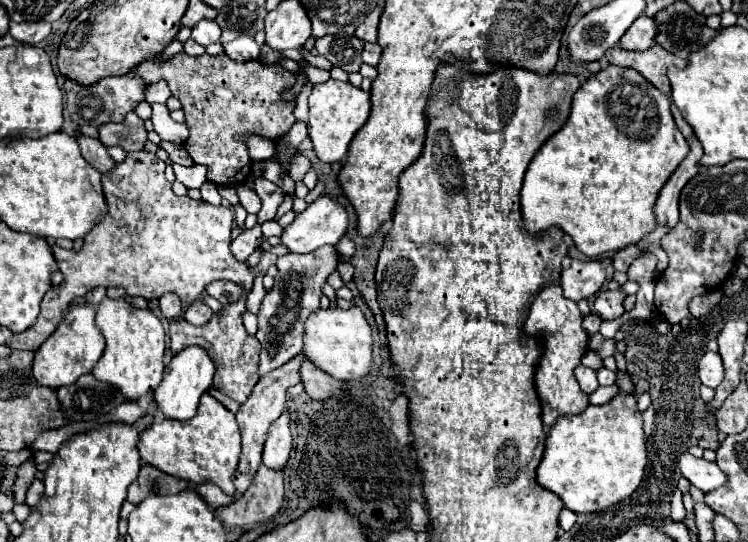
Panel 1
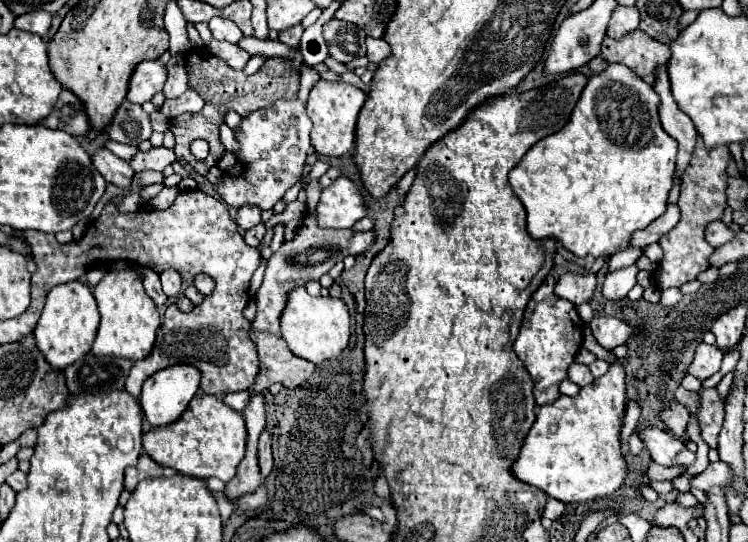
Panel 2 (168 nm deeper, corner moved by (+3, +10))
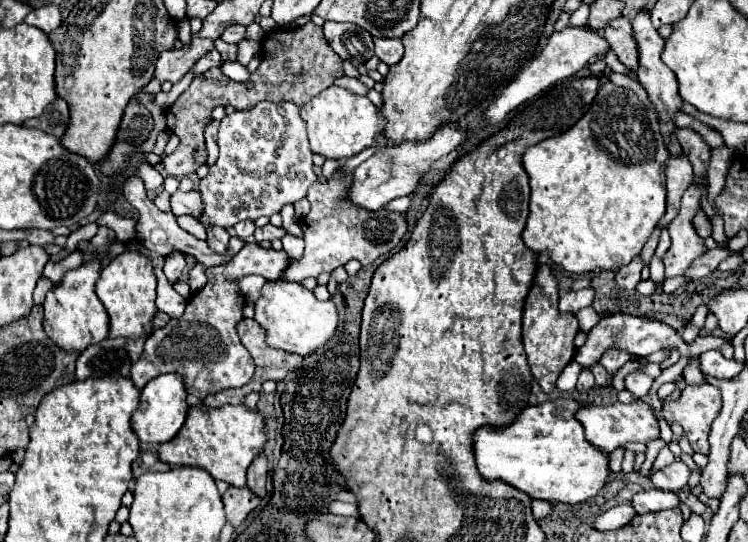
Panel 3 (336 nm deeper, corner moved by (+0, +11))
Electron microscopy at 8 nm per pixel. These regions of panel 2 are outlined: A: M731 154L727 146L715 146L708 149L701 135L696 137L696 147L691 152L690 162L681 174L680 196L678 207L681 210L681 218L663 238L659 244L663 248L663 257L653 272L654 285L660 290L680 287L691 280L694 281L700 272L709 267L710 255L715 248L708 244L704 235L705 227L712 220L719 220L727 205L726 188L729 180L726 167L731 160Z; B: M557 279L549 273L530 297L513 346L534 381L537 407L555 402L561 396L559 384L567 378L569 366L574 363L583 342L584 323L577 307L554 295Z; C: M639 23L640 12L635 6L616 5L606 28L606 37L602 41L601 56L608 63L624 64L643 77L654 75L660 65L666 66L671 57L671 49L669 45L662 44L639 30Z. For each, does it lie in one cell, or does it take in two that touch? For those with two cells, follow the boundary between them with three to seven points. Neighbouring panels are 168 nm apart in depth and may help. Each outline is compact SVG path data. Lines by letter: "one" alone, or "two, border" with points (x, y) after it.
A: one
B: one
C: two, border (637, 29), (628, 31), (619, 38), (606, 36)

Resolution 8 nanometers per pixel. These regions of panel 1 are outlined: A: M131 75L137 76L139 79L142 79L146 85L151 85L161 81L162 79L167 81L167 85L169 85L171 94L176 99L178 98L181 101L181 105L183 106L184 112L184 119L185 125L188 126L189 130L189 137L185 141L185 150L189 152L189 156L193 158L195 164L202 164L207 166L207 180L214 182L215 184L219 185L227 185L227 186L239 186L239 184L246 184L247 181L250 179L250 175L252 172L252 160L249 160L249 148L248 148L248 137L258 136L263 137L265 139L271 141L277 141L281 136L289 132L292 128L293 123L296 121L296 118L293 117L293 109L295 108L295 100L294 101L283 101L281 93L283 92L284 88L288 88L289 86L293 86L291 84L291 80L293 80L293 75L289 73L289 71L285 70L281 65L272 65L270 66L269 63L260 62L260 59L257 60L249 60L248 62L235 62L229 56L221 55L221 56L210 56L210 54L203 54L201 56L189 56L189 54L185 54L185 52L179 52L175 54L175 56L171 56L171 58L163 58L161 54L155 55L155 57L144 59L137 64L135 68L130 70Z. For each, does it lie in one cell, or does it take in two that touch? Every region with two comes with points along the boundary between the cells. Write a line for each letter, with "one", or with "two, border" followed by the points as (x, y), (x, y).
A: one

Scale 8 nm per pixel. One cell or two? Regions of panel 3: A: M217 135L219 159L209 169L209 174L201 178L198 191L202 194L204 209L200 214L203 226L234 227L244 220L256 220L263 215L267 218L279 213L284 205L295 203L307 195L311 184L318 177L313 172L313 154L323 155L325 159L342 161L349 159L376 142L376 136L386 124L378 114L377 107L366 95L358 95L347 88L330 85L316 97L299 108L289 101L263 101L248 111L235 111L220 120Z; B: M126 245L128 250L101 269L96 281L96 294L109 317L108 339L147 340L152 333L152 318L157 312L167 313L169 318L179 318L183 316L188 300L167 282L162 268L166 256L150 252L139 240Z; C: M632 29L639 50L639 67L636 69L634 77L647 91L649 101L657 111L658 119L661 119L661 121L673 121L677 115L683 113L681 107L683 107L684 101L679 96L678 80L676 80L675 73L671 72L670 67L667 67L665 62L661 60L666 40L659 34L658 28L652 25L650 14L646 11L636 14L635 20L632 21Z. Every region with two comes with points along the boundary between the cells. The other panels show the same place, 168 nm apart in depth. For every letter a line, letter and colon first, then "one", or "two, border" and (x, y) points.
A: two, border (300, 108), (299, 113), (306, 125), (309, 148), (313, 153)
B: two, border (128, 250), (142, 254), (151, 263), (156, 280), (154, 302), (158, 311)
C: one

